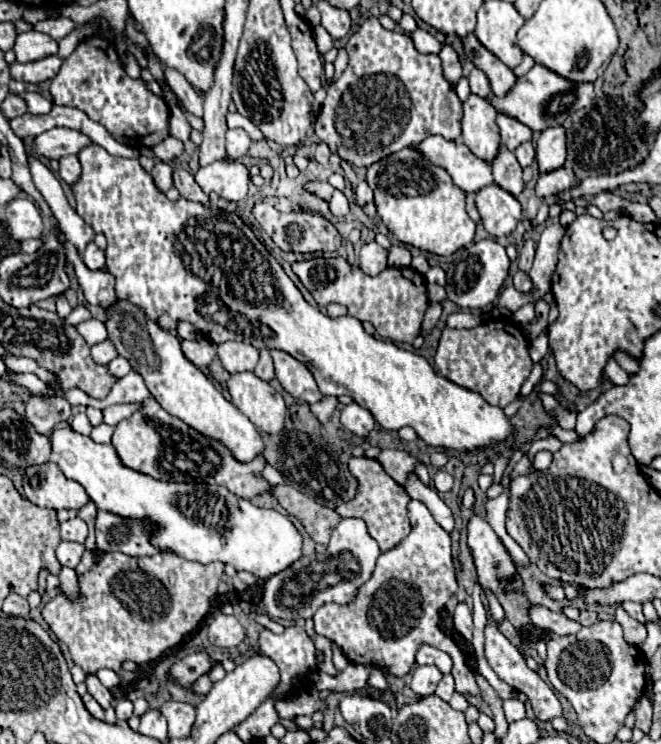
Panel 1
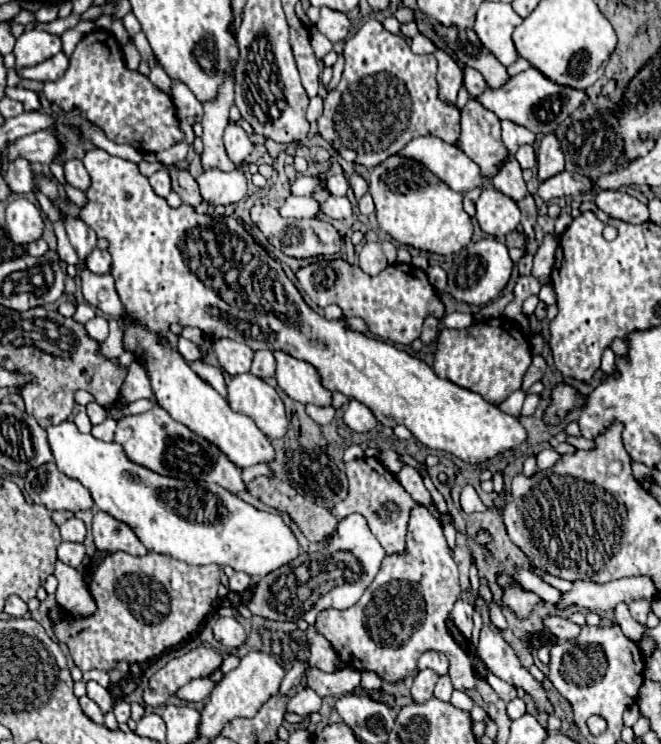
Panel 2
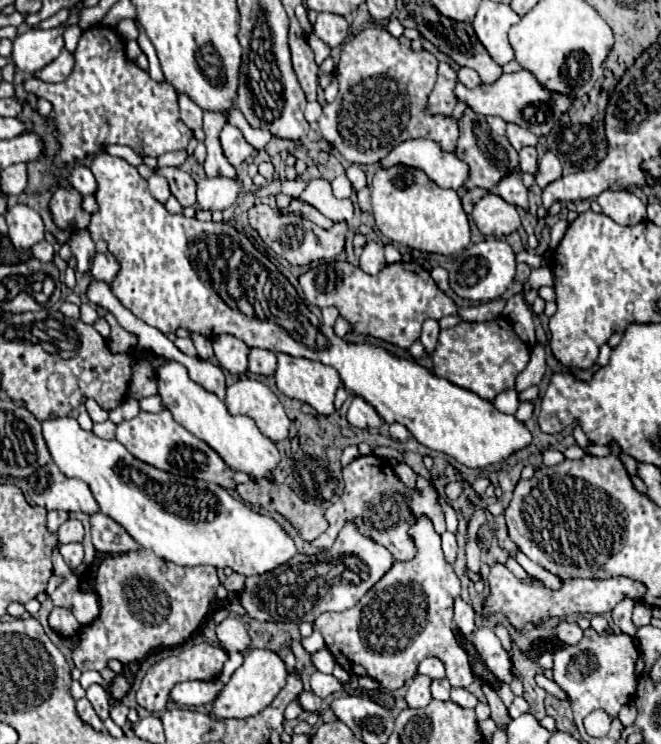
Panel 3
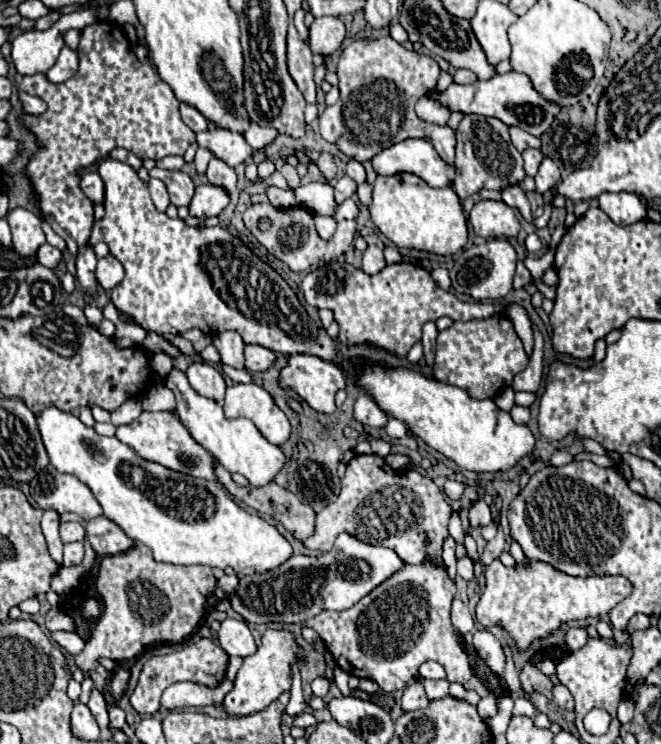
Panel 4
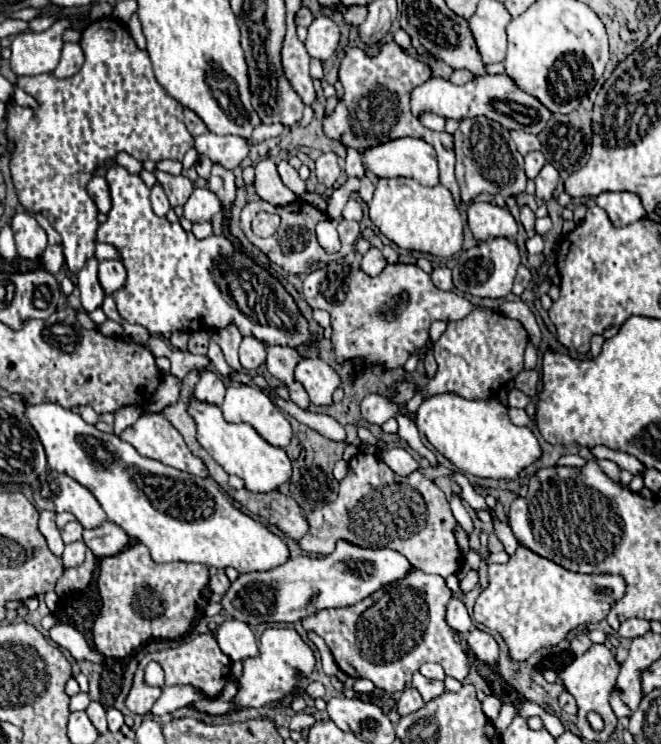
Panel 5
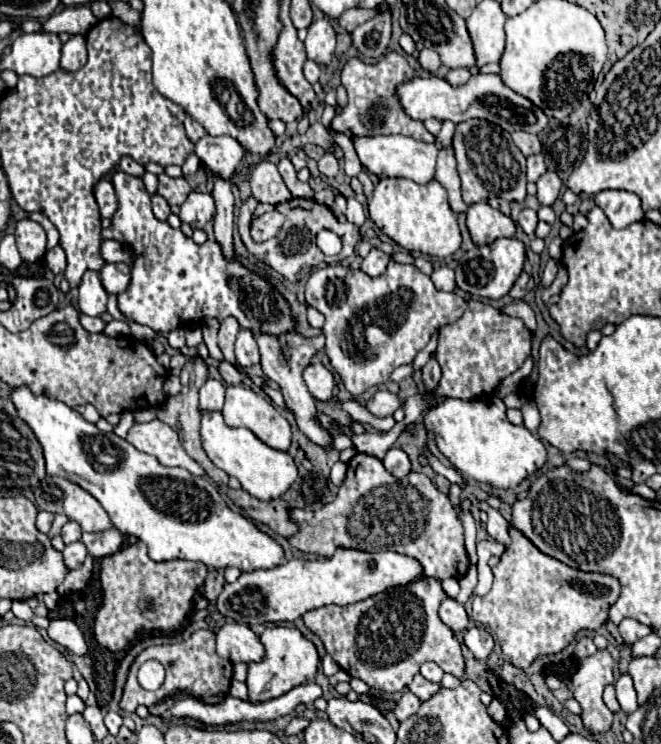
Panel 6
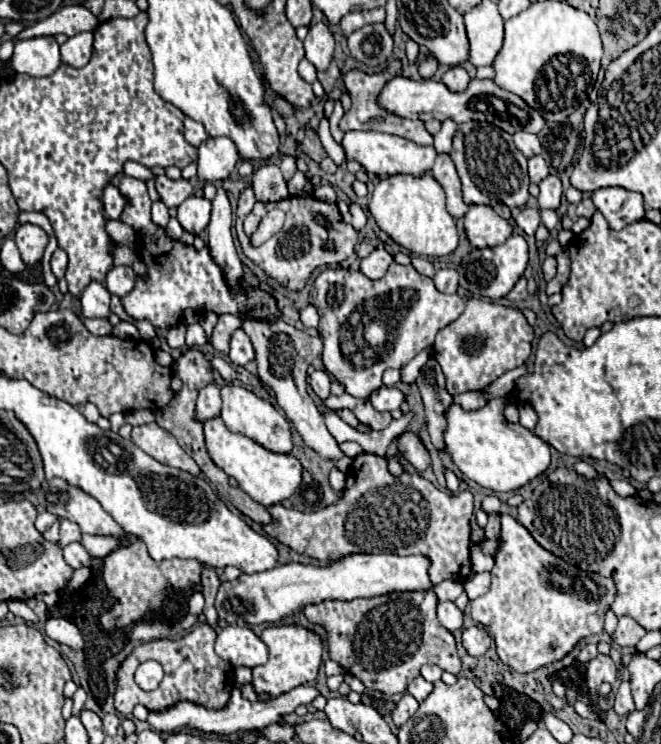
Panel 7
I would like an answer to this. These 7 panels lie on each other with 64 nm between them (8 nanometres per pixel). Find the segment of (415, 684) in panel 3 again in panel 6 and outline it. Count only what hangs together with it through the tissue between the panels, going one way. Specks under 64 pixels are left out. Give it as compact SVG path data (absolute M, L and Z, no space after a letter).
M406 690L406 692L402 694L402 698L398 700L394 714L396 714L396 718L402 722L402 720L406 720L408 716L412 716L412 714L420 708L420 704L422 704L420 698L418 698L418 696L412 696L412 692Z

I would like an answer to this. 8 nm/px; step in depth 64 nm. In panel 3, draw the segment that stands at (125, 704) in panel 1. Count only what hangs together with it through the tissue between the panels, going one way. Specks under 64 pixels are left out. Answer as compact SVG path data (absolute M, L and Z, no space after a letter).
M116 702L110 710L110 716L112 720L118 724L118 726L124 726L128 722L128 706L124 706L122 702Z

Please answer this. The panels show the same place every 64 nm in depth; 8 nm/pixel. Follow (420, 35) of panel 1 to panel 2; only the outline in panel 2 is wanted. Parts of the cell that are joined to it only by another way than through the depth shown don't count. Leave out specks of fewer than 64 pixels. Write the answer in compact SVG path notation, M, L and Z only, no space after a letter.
M420 32L412 38L410 46L412 46L412 50L414 50L416 54L432 54L432 52L436 52L434 42L432 42L430 38L426 38L424 34L420 34Z

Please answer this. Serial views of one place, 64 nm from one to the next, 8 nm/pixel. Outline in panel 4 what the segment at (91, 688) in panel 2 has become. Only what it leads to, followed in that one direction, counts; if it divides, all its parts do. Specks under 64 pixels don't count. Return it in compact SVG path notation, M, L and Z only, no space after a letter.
M92 690L90 692L90 700L88 700L88 708L94 714L94 718L98 720L100 728L108 728L108 712L106 712L106 702L100 690Z

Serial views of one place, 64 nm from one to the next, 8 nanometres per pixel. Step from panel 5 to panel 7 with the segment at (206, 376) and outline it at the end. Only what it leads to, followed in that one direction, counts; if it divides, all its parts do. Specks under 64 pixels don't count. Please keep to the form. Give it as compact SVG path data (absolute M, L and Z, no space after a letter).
M216 382L212 384L206 384L202 390L200 390L200 396L198 396L198 402L196 402L196 418L200 422L208 420L208 418L214 418L220 414L220 408L222 408L222 400L220 400L220 386Z

